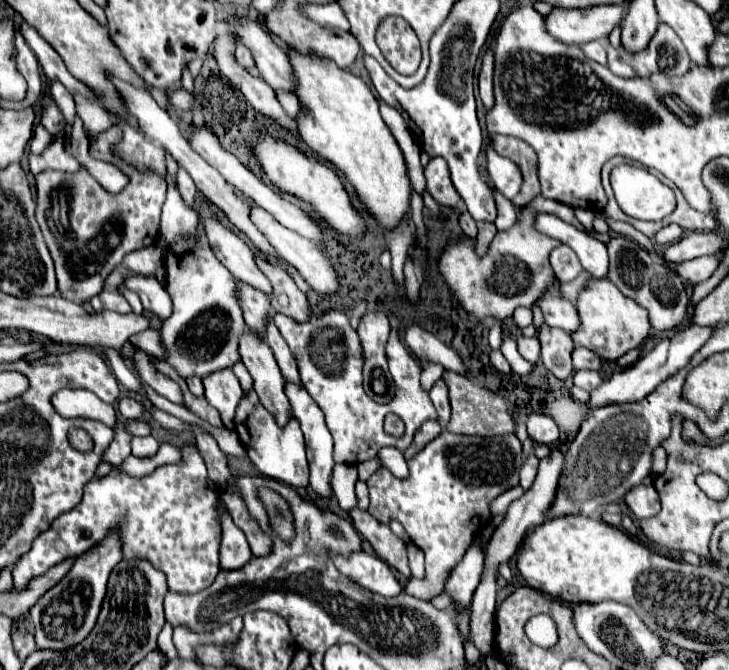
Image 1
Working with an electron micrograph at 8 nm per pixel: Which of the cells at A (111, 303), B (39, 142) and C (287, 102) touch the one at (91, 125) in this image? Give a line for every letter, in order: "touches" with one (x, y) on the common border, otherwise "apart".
A: apart
B: apart
C: apart

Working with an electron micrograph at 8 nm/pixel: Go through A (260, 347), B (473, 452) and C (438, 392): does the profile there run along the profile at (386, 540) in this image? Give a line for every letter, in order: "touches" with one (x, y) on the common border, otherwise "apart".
A: apart
B: touches (375, 518)
C: apart

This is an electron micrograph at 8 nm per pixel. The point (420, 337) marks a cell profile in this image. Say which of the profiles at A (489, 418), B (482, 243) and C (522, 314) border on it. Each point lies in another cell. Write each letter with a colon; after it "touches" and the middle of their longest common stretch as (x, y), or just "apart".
A: touches (454, 372)
B: apart
C: apart

